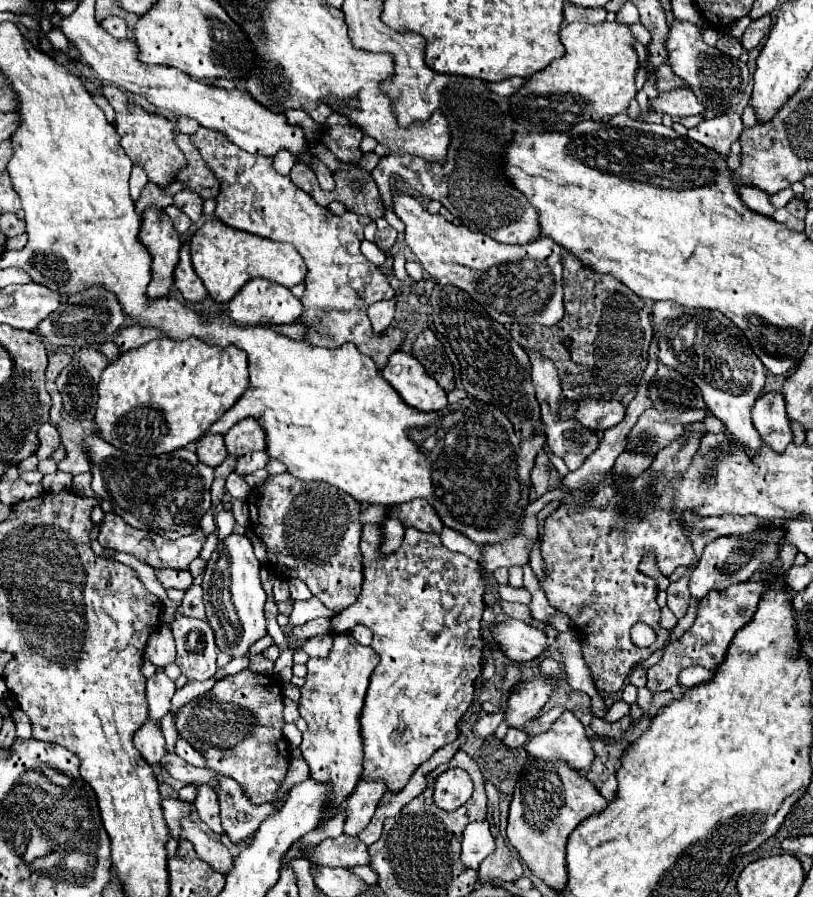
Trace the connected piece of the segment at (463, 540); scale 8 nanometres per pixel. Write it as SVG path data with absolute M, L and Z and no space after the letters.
M444 527L442 533L440 533L440 539L442 545L450 551L458 551L458 553L464 553L464 555L470 555L474 561L482 563L484 557L482 557L482 549L480 545L472 543L466 535L462 535L460 531L454 531L450 527Z

